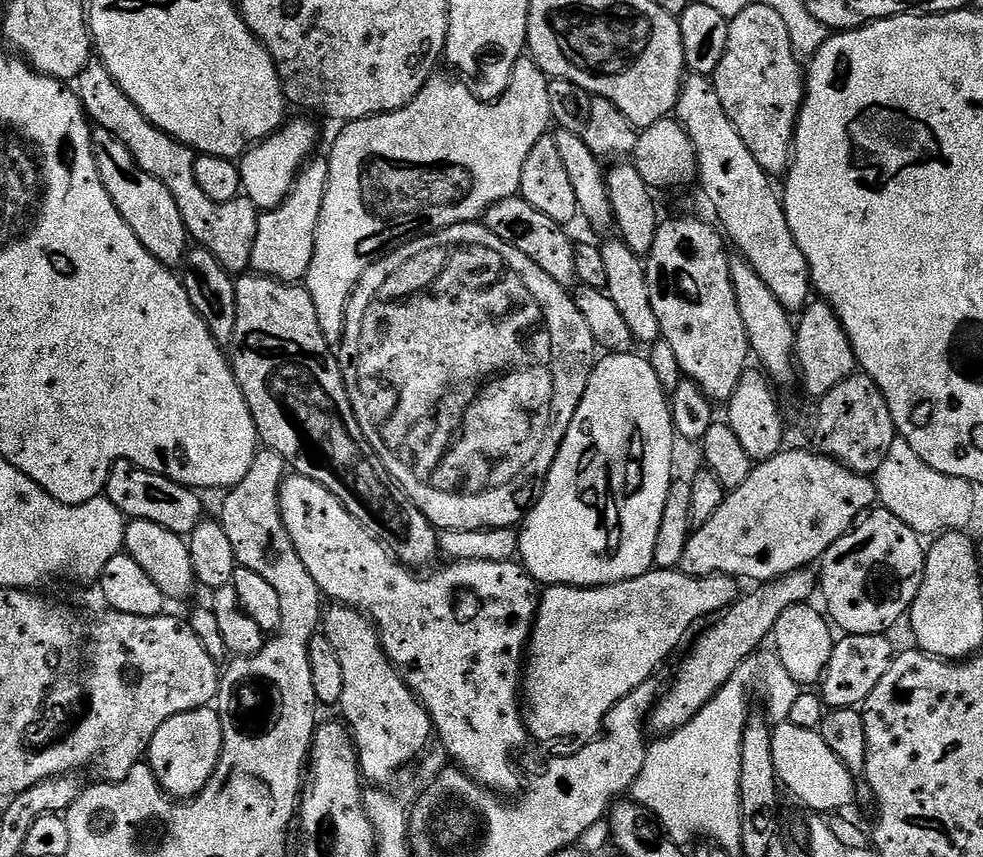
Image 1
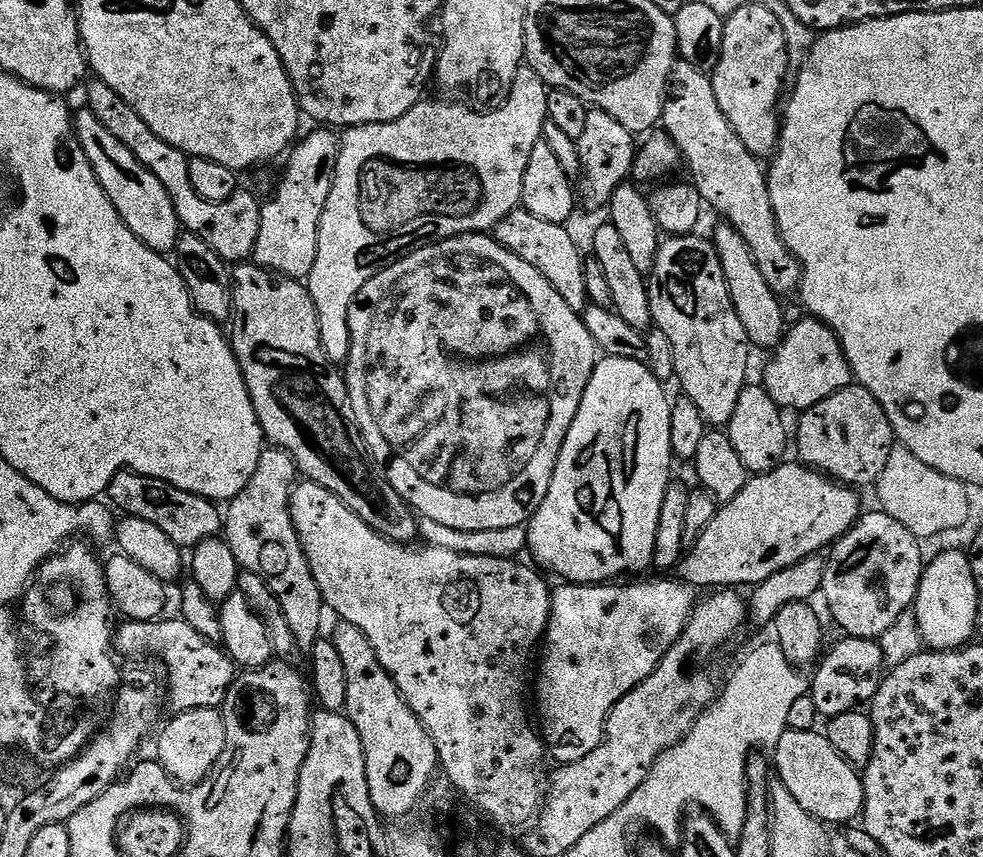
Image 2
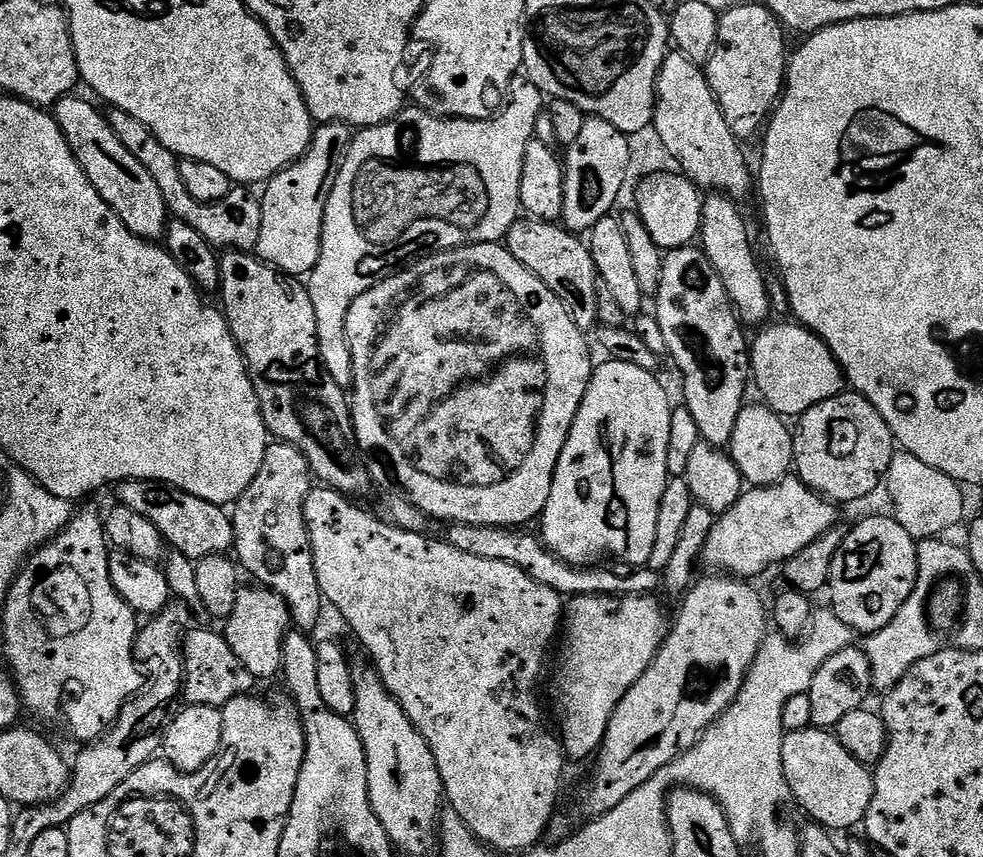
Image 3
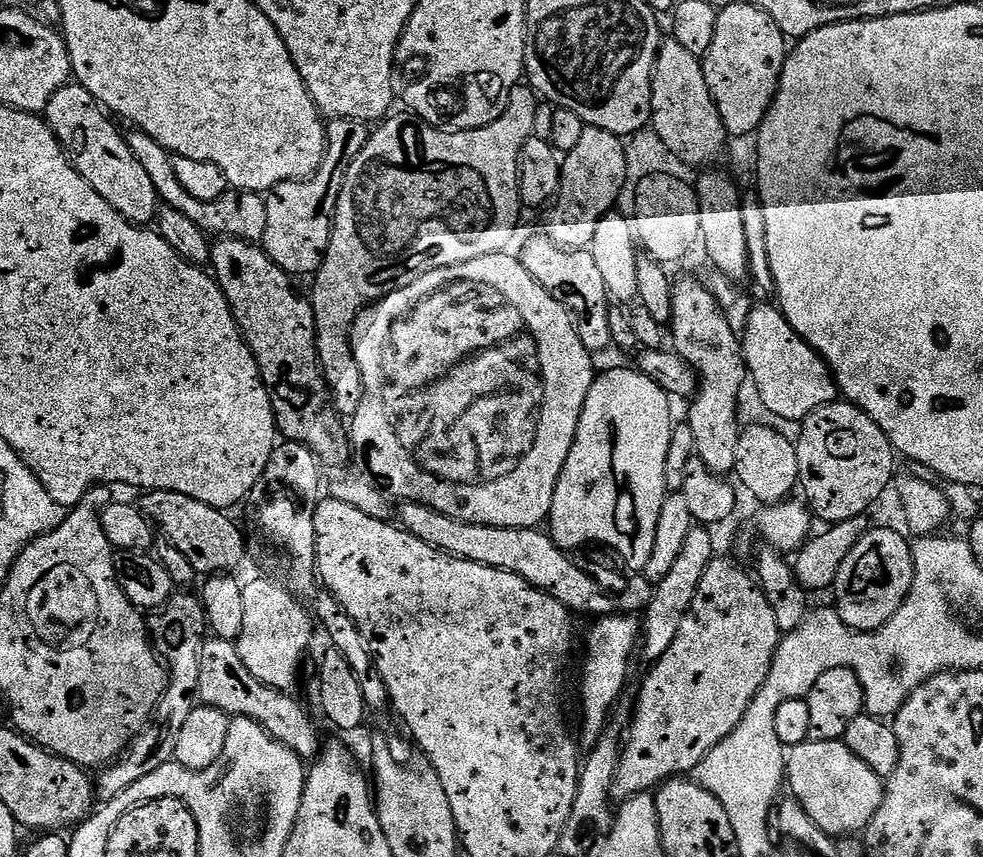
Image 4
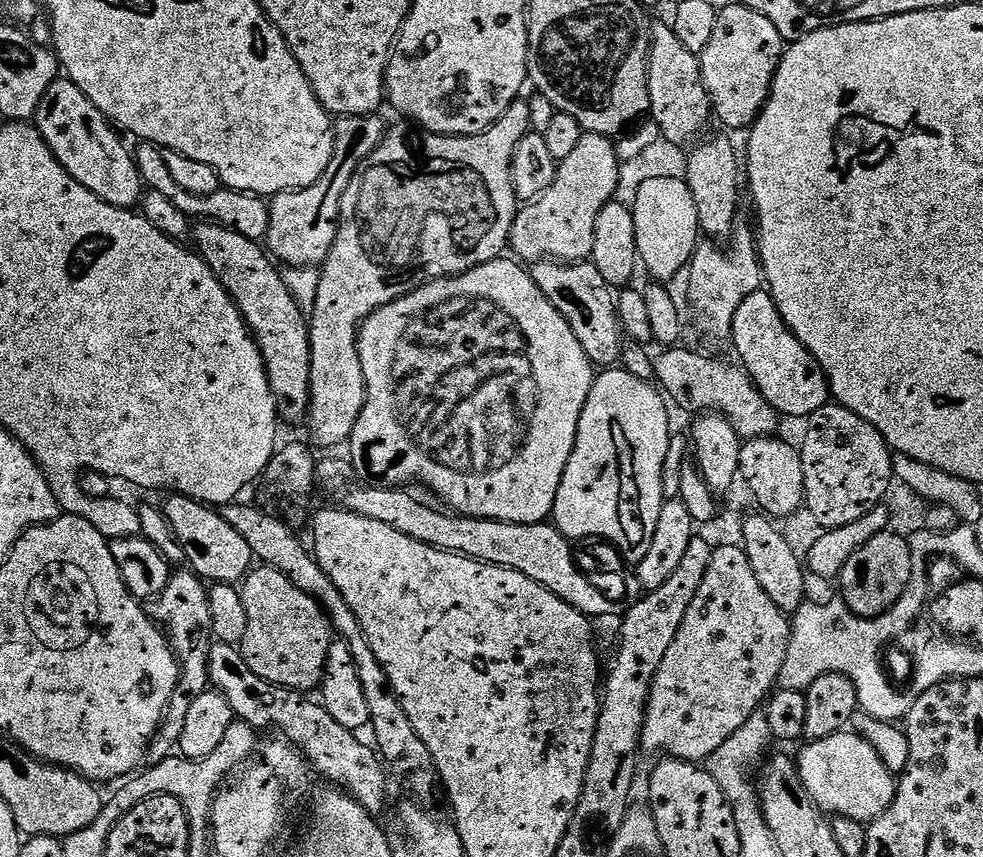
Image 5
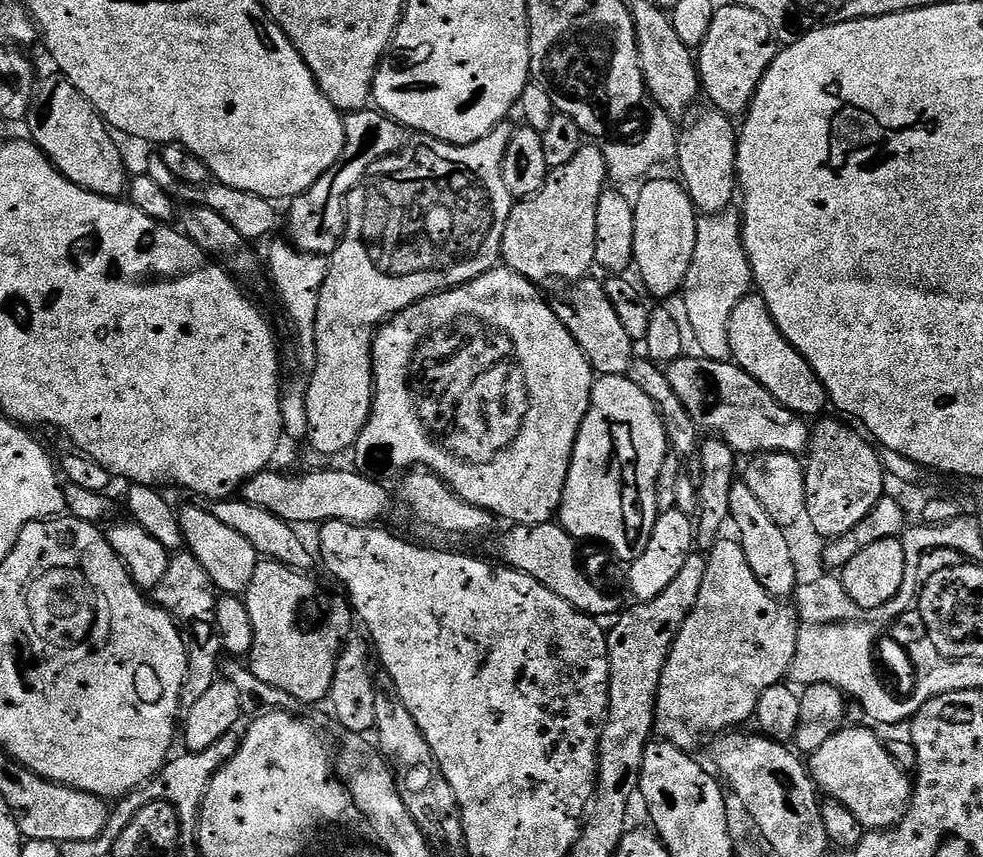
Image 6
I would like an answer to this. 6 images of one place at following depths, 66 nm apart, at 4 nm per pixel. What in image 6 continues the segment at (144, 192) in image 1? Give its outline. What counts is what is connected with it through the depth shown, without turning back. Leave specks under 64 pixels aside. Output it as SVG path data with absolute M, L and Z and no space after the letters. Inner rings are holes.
M53 74L49 80L39 81L26 117L27 124L32 131L32 143L48 155L52 165L67 180L99 196L120 198L125 195L130 183L130 172L124 169L124 160L112 141L113 133L109 125L105 124L103 116L69 80Z

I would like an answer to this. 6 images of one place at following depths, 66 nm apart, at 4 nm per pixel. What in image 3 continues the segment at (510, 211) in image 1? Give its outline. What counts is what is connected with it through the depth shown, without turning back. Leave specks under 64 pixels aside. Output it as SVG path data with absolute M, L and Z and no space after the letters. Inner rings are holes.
M520 218L507 234L506 247L510 254L514 254L514 258L518 258L518 262L522 262L522 266L526 266L526 270L530 270L530 274L538 277L554 293L554 298L558 298L567 306L568 313L572 315L581 332L588 334L591 333L592 327L594 327L593 329L597 327L598 290L601 285L598 283L592 252L577 233L568 231L567 228L556 222Z

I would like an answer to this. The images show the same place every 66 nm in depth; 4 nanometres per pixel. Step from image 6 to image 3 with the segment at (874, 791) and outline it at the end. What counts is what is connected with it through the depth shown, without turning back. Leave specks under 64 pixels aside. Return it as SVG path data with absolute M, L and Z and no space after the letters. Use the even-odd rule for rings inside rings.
M807 728L783 737L782 766L791 799L796 799L822 828L852 828L863 825L874 794L873 773L841 746L831 731Z

